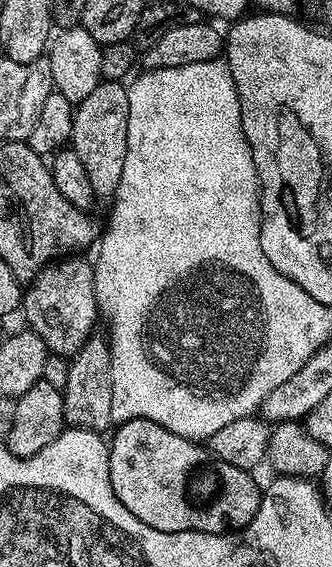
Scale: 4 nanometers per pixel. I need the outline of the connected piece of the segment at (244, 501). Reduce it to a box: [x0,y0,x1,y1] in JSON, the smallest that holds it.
[107,419,261,534]

